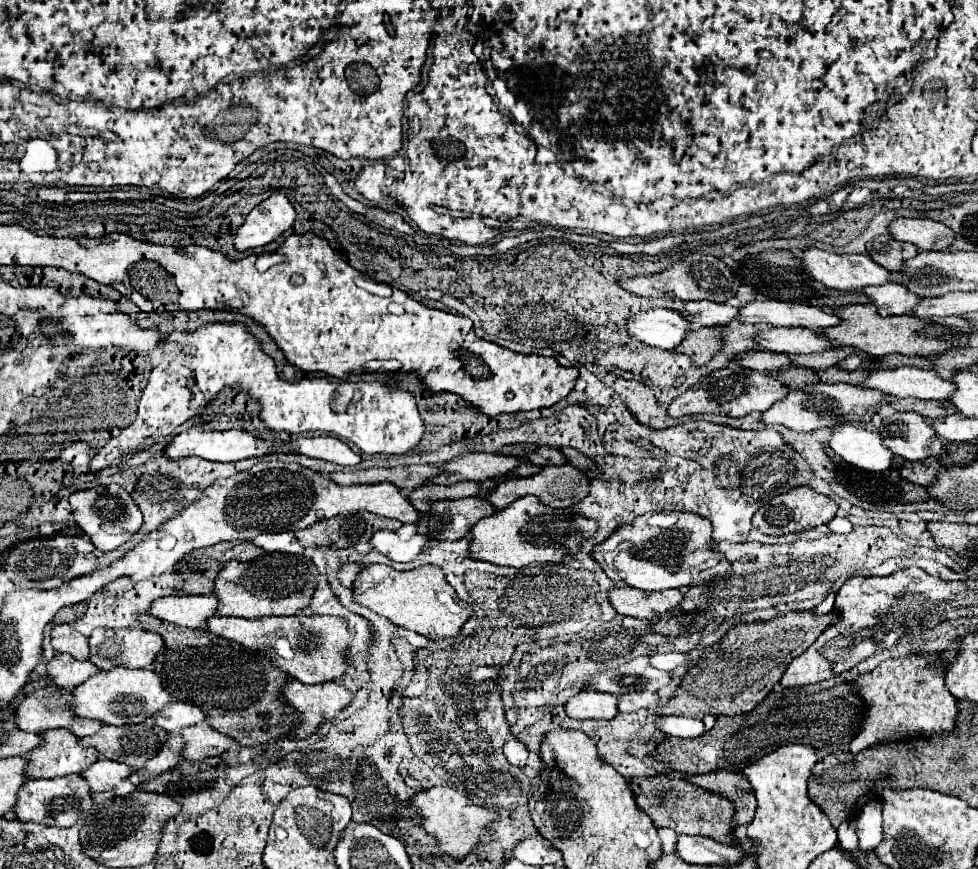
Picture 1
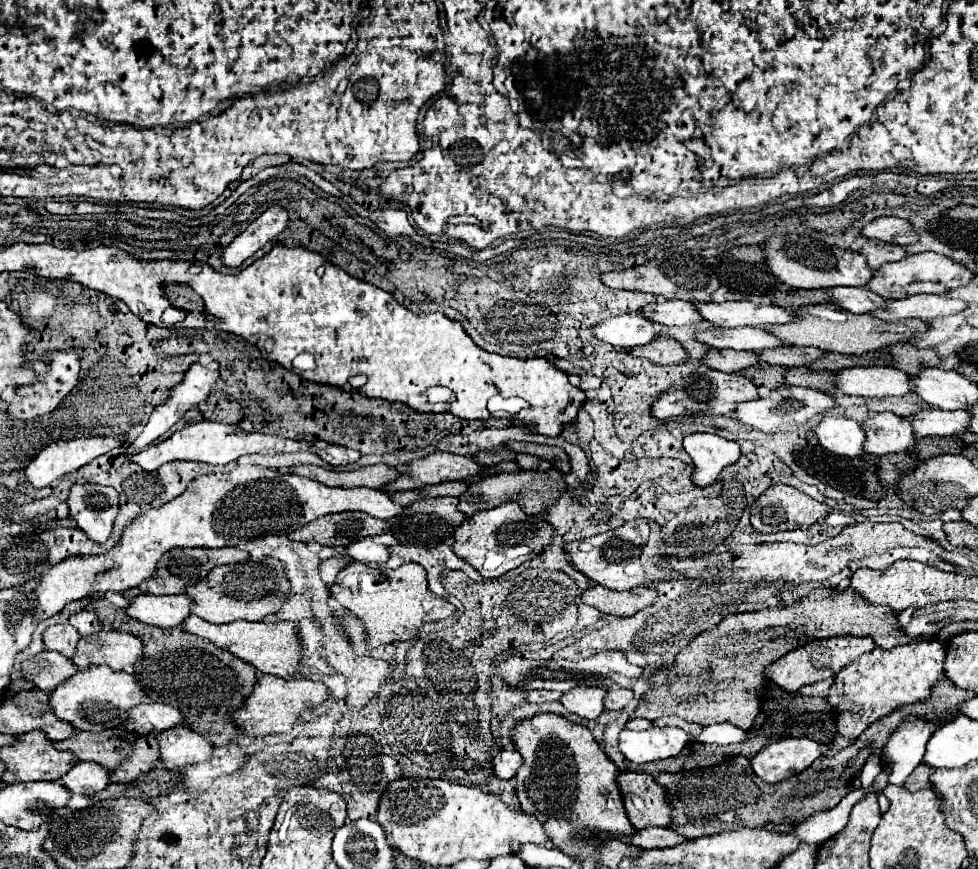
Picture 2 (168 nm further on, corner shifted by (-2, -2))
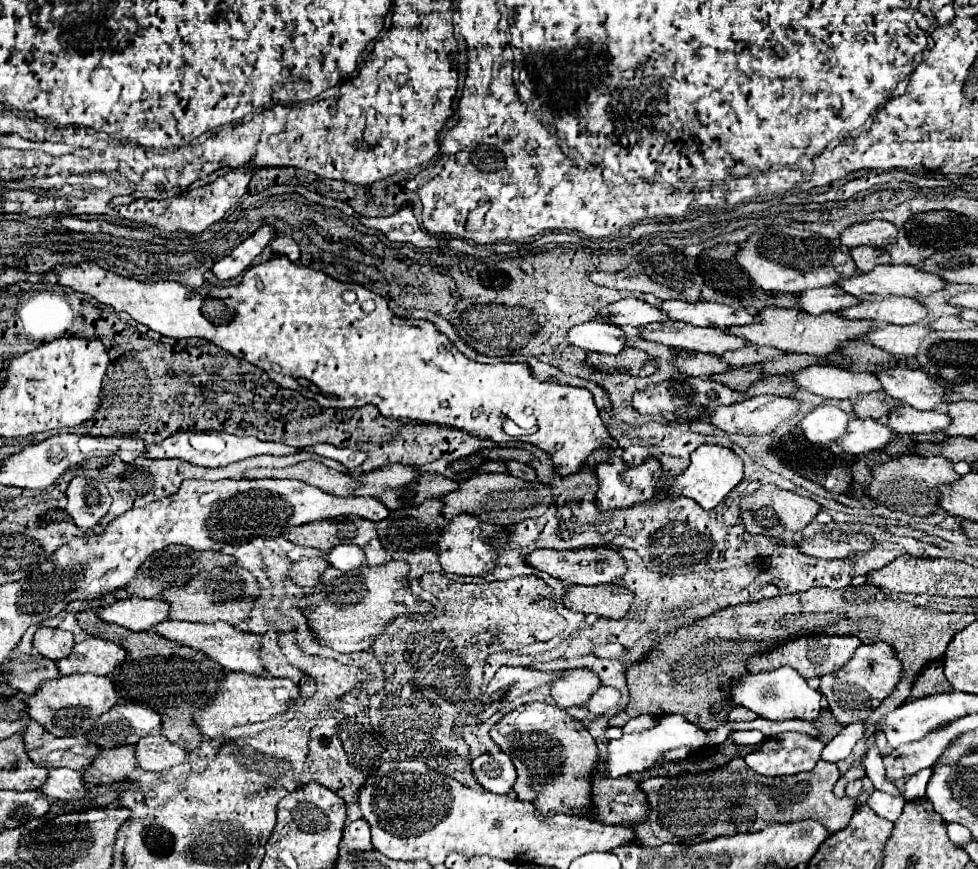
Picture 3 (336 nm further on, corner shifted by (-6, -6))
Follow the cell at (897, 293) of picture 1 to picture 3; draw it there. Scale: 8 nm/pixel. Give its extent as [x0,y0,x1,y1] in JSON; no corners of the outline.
[797,287,859,315]

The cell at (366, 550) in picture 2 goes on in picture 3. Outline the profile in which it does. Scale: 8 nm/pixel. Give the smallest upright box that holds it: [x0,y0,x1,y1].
[327,545,367,571]

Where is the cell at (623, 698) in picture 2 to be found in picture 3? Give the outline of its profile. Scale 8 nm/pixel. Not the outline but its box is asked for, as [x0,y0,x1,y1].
[585,685,621,715]

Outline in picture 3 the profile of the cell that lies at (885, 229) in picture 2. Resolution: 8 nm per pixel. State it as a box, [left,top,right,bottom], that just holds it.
[839,221,897,249]

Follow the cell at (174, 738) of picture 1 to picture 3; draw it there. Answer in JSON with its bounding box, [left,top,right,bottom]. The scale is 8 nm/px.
[81,745,137,785]

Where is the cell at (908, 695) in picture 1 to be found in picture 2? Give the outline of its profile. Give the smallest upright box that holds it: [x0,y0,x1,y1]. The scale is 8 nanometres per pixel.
[827,639,945,741]

